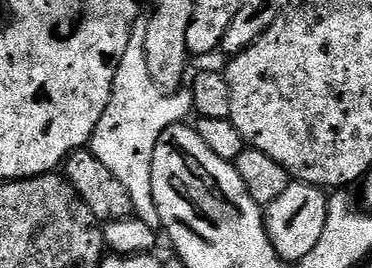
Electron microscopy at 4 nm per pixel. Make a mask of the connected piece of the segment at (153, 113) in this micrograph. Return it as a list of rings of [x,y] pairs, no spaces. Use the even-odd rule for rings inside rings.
[[[149,18],[134,20],[133,33],[129,37],[127,52],[117,67],[113,78],[112,95],[105,106],[104,114],[93,131],[88,147],[98,161],[120,180],[120,185],[128,190],[132,199],[133,216],[159,232],[162,228],[155,197],[152,196],[152,157],[155,156],[156,142],[168,129],[177,123],[185,122],[192,113],[194,102],[188,89],[164,92],[150,77],[146,64],[146,38]]]

